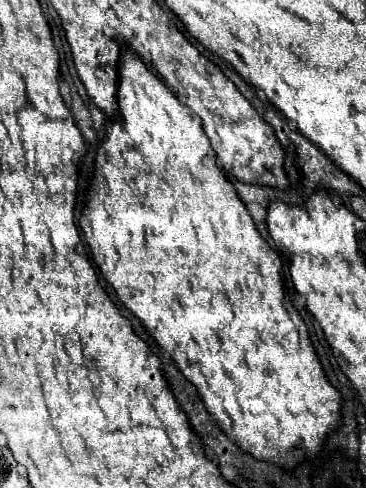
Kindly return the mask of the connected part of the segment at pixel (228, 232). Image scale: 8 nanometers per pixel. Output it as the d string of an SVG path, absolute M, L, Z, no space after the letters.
M122 48L120 56L120 84L118 84L118 104L120 116L108 118L106 122L106 138L100 140L96 152L96 172L90 184L90 192L86 196L86 208L80 218L80 228L84 238L90 246L92 258L98 264L104 280L116 290L118 300L142 322L142 326L154 336L154 340L174 358L180 372L192 382L202 398L208 414L216 420L220 430L232 438L238 448L256 460L264 460L276 464L288 472L292 472L305 459L317 458L328 434L334 432L342 422L342 394L328 382L322 364L316 356L316 350L310 342L308 328L300 318L298 310L292 306L287 290L282 284L282 260L270 248L266 240L262 240L260 232L256 230L250 212L246 210L244 202L238 198L236 188L226 178L224 170L216 162L216 154L210 146L208 136L202 132L202 120L184 106L168 88L166 84L154 76L144 62L130 50Z

